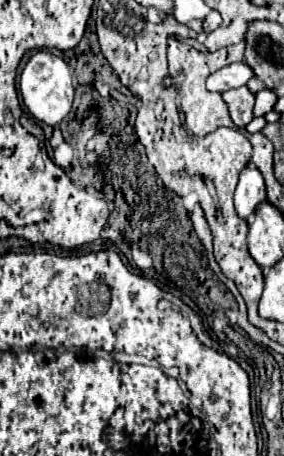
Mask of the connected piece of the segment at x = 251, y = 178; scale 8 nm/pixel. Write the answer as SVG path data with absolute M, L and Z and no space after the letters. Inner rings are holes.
M249 164L241 172L239 184L237 184L237 190L235 190L235 210L237 210L239 218L247 220L251 214L255 214L255 208L263 200L267 200L263 176L253 164Z

